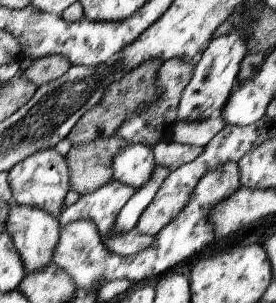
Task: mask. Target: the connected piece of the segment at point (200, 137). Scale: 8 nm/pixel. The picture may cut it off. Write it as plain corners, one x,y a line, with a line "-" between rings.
212,116
207,122
176,121
173,125
173,142
192,146
205,145
209,138
217,135
226,123
221,117

